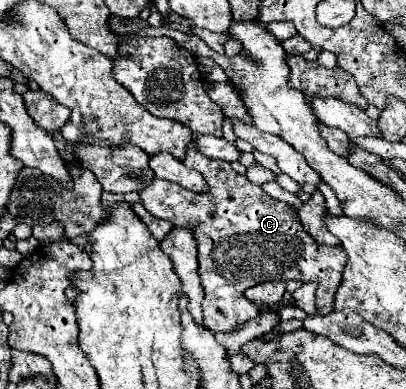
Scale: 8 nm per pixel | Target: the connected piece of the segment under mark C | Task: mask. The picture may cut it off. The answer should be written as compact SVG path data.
M192 144L192 148L188 148L188 164L208 180L210 190L206 194L194 194L182 190L178 184L154 178L152 184L140 192L140 202L156 218L166 218L174 226L194 228L200 264L198 274L204 286L202 324L212 332L224 334L242 330L246 322L258 316L256 306L244 292L250 286L272 280L318 282L316 308L318 314L328 314L344 274L346 252L342 248L318 246L304 232L298 216L292 216L286 202L268 196L246 176L234 172L228 162L202 156Z

